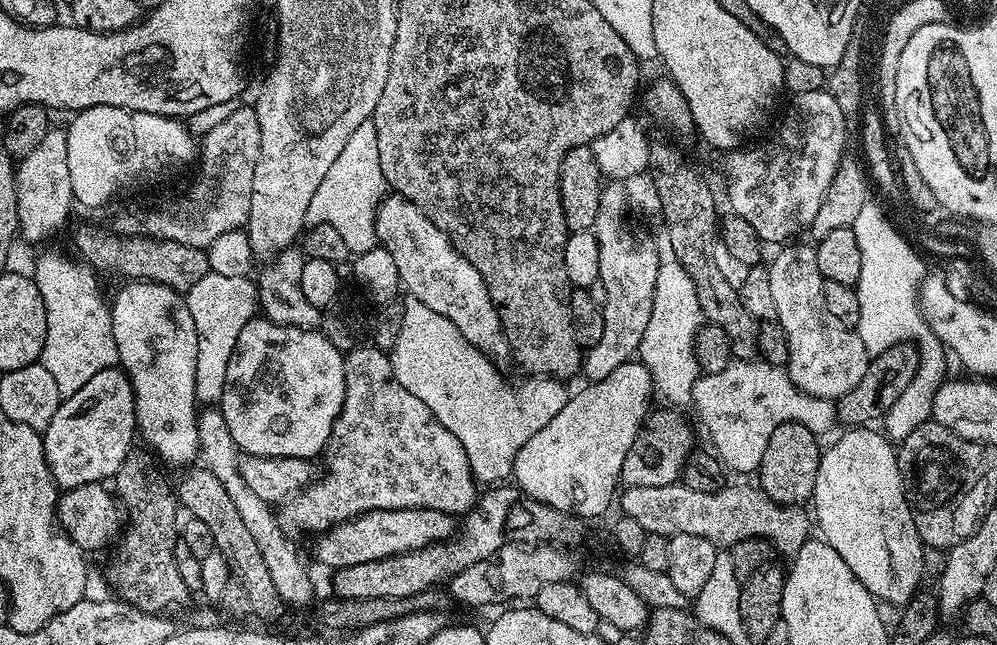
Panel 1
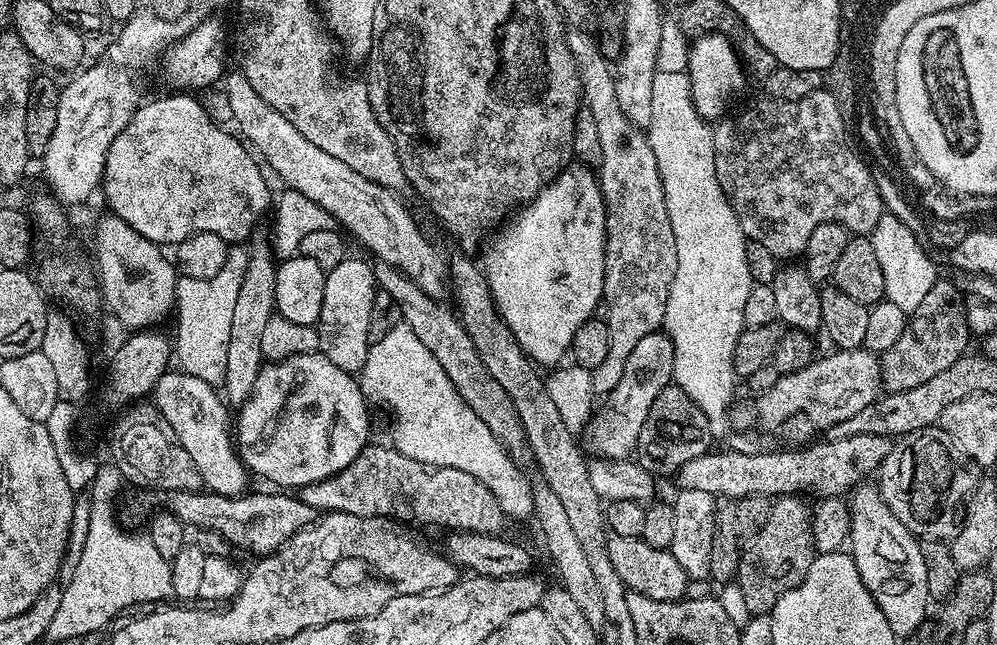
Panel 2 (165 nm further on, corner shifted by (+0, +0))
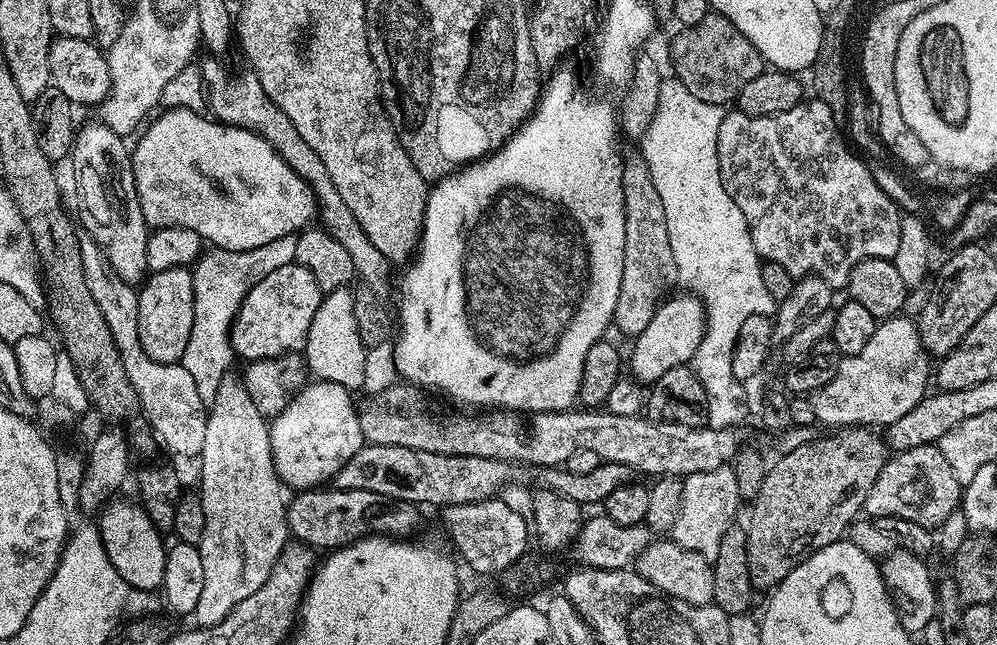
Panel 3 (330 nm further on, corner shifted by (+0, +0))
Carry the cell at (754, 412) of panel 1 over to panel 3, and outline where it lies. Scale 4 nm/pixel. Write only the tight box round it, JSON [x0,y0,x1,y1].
[811,314,930,426]

